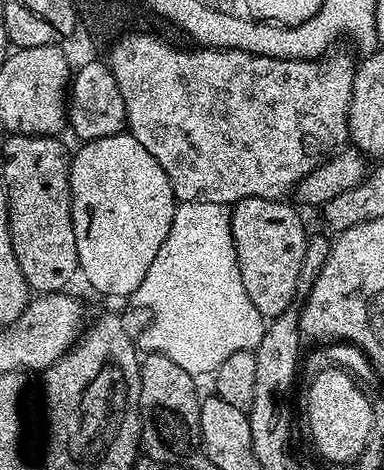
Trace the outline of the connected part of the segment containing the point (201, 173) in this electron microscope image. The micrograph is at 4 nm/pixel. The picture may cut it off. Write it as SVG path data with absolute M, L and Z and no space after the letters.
M128 31L117 40L112 49L112 74L118 83L118 91L122 91L122 103L126 103L126 129L132 134L154 159L158 159L158 167L166 171L173 187L180 185L216 185L220 193L233 193L236 201L260 196L262 199L278 201L287 198L295 190L296 184L303 179L311 169L316 168L318 158L308 150L308 140L316 133L316 125L324 137L348 137L348 112L350 111L350 95L354 87L356 65L350 58L333 52L317 58L315 61L295 61L294 59L274 59L254 55L237 49L206 49L191 47L192 49L171 49L164 41L156 37L147 37L147 32Z

